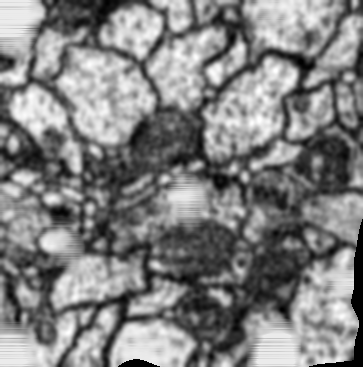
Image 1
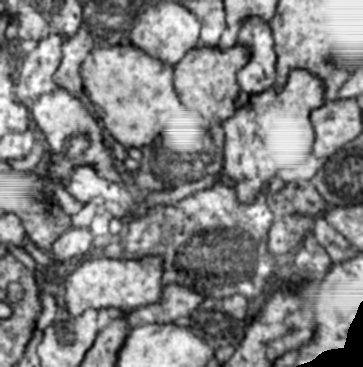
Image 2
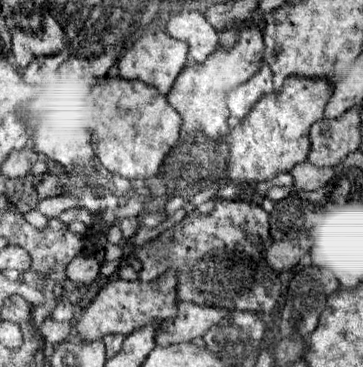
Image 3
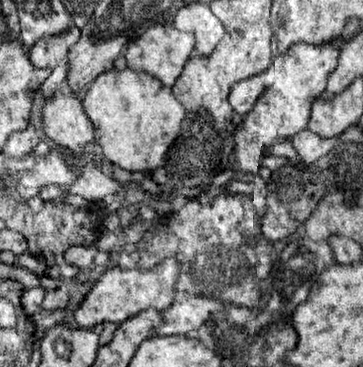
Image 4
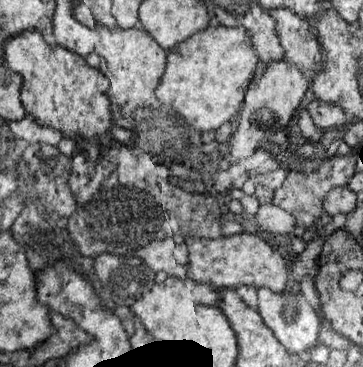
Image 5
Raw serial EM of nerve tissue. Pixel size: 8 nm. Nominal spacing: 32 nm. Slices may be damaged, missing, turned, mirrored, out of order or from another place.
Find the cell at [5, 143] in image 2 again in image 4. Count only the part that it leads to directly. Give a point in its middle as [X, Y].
[21, 145]

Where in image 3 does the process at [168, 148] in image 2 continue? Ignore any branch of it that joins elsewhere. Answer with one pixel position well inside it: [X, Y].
[200, 162]

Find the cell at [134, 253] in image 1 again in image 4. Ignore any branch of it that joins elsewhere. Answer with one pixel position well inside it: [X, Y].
[119, 293]

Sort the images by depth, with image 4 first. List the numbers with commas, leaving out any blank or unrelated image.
4, 3, 1, 5, 2

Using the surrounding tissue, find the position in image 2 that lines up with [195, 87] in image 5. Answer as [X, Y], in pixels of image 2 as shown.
[146, 106]

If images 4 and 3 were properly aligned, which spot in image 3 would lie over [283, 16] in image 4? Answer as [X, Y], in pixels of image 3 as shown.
[276, 47]

